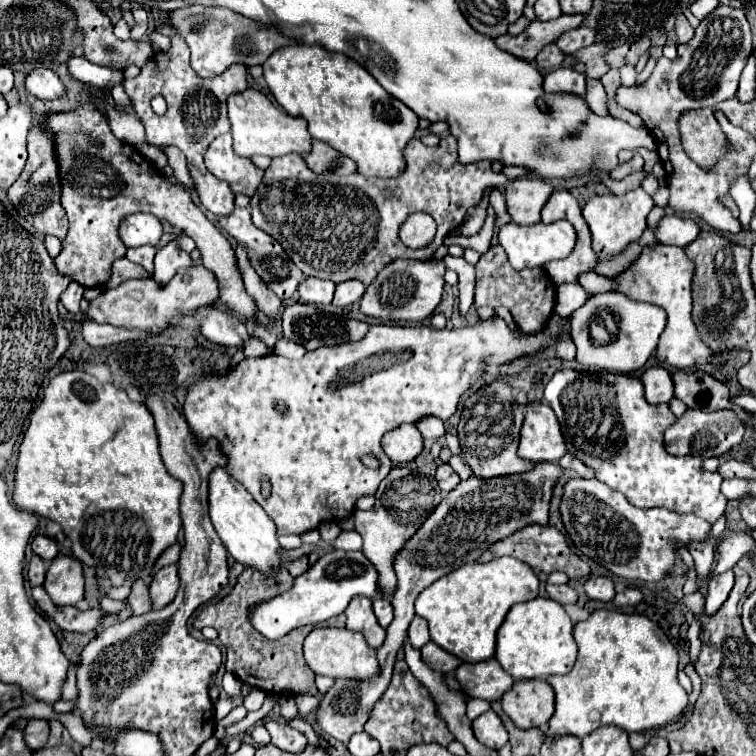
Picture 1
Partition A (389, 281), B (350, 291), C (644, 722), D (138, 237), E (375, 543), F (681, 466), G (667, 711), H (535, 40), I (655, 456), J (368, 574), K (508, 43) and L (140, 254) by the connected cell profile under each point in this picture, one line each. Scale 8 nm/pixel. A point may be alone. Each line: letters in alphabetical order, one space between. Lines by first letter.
A
B
C G
D
E
F I
H K
J
L

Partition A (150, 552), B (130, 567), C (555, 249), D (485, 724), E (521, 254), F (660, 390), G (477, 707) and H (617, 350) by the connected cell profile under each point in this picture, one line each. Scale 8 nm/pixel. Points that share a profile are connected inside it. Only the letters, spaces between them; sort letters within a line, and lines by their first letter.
A B
C E
D
F
G
H

